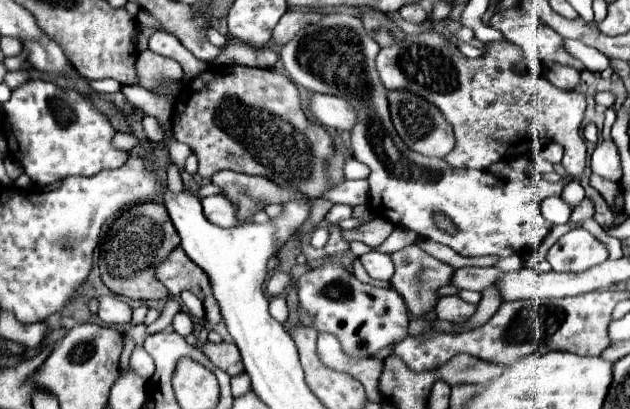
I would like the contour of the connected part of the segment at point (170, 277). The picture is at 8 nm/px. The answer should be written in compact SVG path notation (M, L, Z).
M178 246L174 248L164 262L156 266L156 280L162 282L172 296L178 296L182 290L194 292L206 308L206 318L214 326L222 320L218 304L214 302L210 282L206 282L206 274L194 266L194 262L186 256L186 252Z

